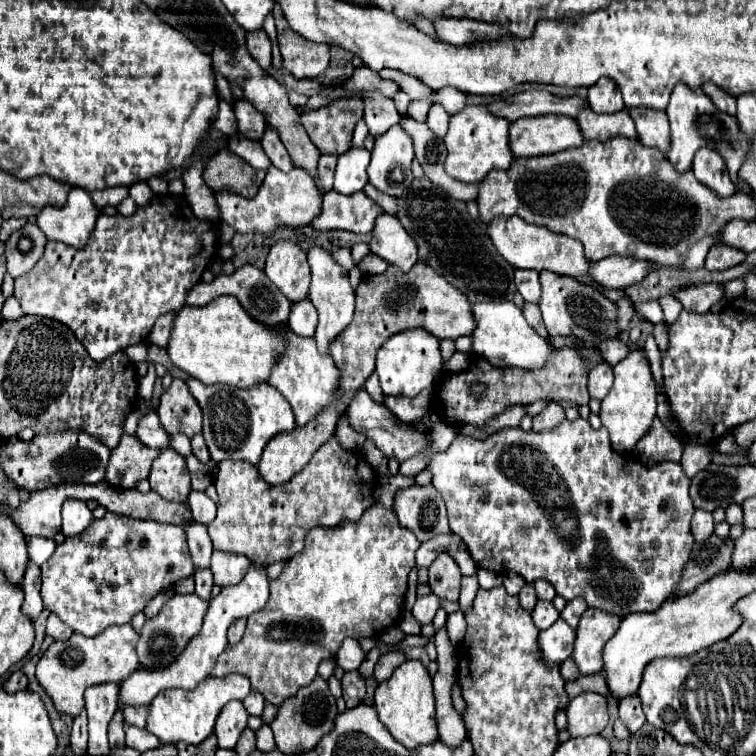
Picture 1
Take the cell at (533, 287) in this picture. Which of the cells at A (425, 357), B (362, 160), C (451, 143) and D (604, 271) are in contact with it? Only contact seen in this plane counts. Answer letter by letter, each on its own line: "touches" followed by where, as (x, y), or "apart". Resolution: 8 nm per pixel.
A: apart
B: apart
C: apart
D: apart

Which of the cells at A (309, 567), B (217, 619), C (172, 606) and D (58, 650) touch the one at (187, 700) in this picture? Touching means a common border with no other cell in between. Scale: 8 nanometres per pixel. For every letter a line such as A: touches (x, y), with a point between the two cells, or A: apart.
A: touches (235, 673)
B: touches (178, 688)
C: apart
D: apart

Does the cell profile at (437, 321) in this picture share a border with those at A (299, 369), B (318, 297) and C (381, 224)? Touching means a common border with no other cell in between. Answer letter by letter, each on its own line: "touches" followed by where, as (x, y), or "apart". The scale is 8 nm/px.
A: touches (340, 375)
B: touches (348, 325)
C: touches (403, 270)

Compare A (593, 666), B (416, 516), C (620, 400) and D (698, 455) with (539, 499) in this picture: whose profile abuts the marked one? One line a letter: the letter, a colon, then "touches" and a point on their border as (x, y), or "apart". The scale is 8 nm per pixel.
A: touches (606, 612)
B: touches (444, 504)
C: touches (611, 444)
D: touches (683, 471)

